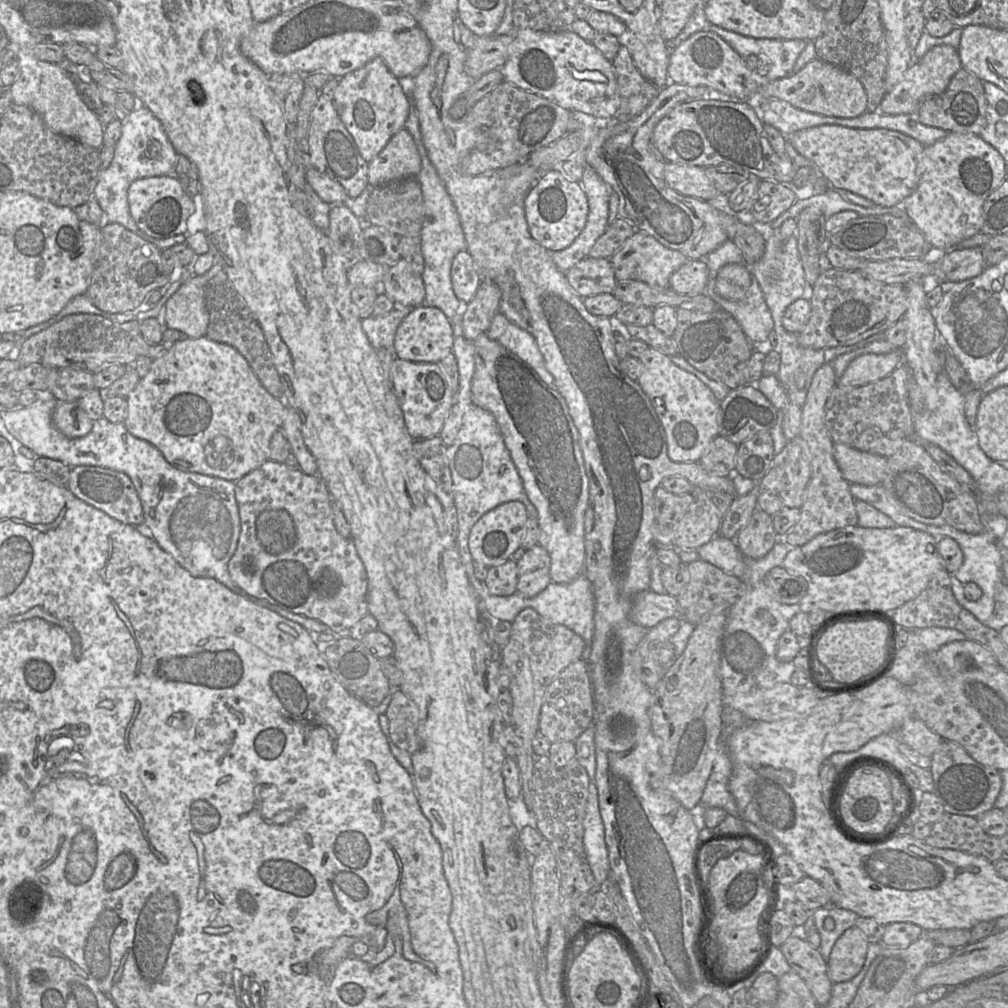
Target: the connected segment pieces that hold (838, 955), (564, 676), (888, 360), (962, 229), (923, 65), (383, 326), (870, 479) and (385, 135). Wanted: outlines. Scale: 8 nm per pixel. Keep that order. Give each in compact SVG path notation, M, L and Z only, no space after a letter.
M848 928L837 939L827 963L831 982L846 982L858 975L865 963L868 947L869 943L859 928Z
M574 661L554 678L548 686L540 713L539 733L550 743L574 742L594 720L594 696L588 662Z
M902 349L886 354L863 354L848 365L838 379L838 386L858 387L881 380L890 375L903 362Z
M948 132L948 134L936 141L934 144L925 146L923 150L923 173L917 183L915 190L903 201L901 204L904 211L908 215L909 219L920 230L925 239L934 248L940 248L945 251L956 248L963 240L974 236L980 232L982 225L982 208L986 198L1000 186L1000 184L1006 179L1005 163L999 152L992 147L989 143L983 140L980 135L973 133L960 133L960 132Z
M948 44L932 47L917 63L910 65L901 80L885 94L880 103L879 111L888 115L918 112L919 105L926 97L941 94L946 90L951 78L961 67L957 48Z
M396 306L385 315L369 316L362 319L362 329L371 346L376 350L380 348L394 350L394 340L398 326L413 308L415 307Z
M834 443L834 458L850 484L873 486L886 476L887 458L867 453L842 443Z
M380 57L373 58L363 67L339 78L333 104L367 163L372 161L389 140L405 127L411 108L411 102L399 84L398 78L389 71Z

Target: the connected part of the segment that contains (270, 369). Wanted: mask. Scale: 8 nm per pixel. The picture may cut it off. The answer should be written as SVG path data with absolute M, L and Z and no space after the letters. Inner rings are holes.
M223 262L213 264L205 273L205 303L209 311L209 324L206 337L234 347L248 362L266 391L277 399L283 399L283 386L273 363L272 353L263 330L251 312L244 298L236 291L223 267Z

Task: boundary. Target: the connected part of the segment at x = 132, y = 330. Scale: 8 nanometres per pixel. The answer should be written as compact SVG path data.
M77 313L67 315L25 339L20 345L17 360L22 365L38 363L47 367L81 369L94 374L111 365L132 365L140 356L155 359L172 345L147 343L138 320L118 323L96 314Z

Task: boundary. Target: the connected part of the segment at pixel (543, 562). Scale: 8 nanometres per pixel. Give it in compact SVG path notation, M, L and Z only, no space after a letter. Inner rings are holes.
M541 545L526 550L517 562L517 592L528 598L542 592L551 582L550 564L549 553Z

